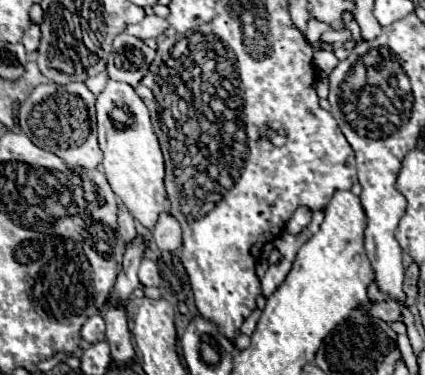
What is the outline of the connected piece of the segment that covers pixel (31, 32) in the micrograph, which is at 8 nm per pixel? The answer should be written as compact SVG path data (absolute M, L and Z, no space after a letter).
M31 22L29 28L27 28L27 32L25 32L25 36L23 36L25 50L27 52L35 52L39 48L39 40L41 40L41 28L39 28L39 24Z

